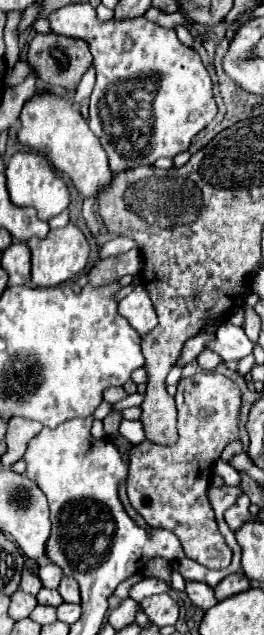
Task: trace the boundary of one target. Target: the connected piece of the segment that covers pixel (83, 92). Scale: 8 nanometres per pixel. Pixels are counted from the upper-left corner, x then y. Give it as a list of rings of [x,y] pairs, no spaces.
[[[92,64],[88,71],[83,75],[74,95],[75,103],[79,103],[82,100],[89,98],[95,84],[95,68]]]

